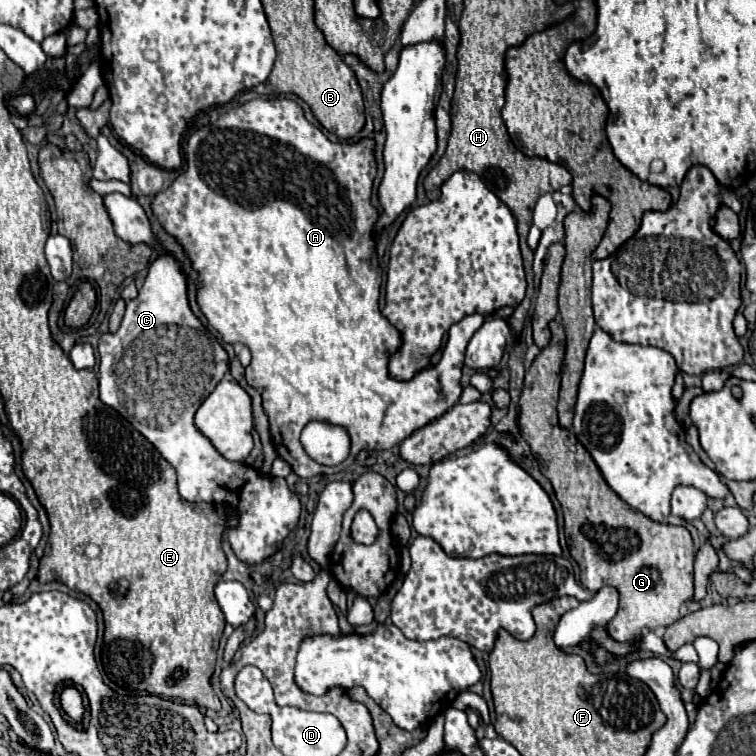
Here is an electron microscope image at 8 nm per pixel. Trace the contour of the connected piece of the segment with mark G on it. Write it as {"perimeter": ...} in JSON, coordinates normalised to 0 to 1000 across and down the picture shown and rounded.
{"perimeter":[[[738,425],[728,427],[728,438],[728,456],[714,464],[704,485],[696,491],[685,549],[688,573],[701,589],[709,610],[720,615],[717,626],[728,634],[735,660],[743,668],[749,705],[757,716],[757,737],[765,742],[770,755],[767,771],[780,782],[791,782],[799,774],[817,779],[820,800],[815,813],[804,821],[802,835],[815,848],[836,848],[868,829],[881,829],[897,821],[899,803],[915,792],[915,710],[905,697],[865,692],[847,676],[831,671],[804,644],[780,599],[762,583],[762,575],[735,560],[735,528],[749,443]]]}

